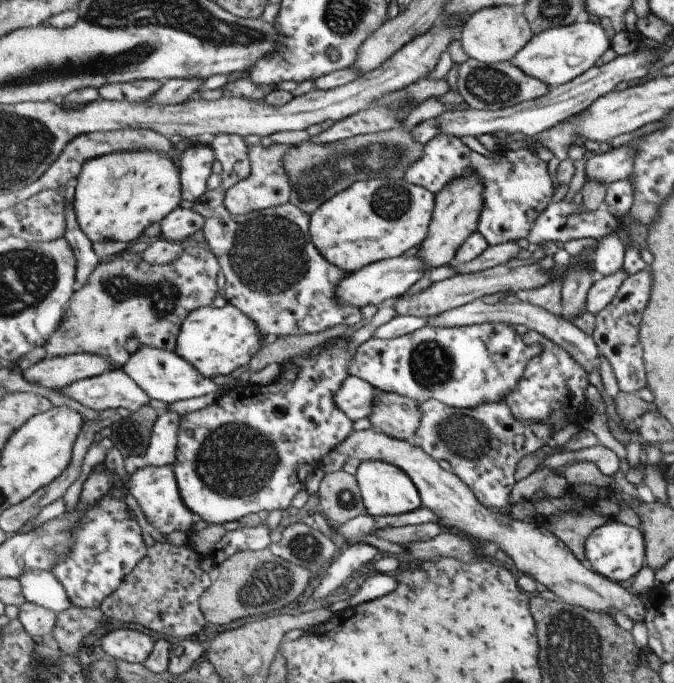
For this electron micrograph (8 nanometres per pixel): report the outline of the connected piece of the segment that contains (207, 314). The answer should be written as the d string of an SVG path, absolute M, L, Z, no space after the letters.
M228 303L222 308L201 307L193 311L184 324L175 352L198 368L208 379L215 376L233 374L237 368L251 362L264 344L271 339L265 338L256 322L240 308Z

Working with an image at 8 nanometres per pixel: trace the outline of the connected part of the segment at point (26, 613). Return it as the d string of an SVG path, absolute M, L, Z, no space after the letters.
M27 601L19 607L19 619L33 638L52 634L57 626L58 613L37 603Z

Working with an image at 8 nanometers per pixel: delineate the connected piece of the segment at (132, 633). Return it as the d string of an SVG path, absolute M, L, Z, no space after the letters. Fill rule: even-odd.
M131 628L115 629L101 638L101 647L107 656L128 663L143 664L152 655L155 646L153 637Z

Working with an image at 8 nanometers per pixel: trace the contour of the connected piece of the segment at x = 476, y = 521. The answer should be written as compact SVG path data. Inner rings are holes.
M375 428L353 431L343 443L332 450L321 462L319 468L325 473L343 470L343 466L356 458L363 461L387 461L401 467L414 480L424 505L440 516L441 525L446 529L474 538L479 545L485 541L496 542L515 564L519 572L534 576L559 599L572 605L586 608L594 613L611 615L615 610L624 612L634 622L644 622L647 614L646 603L641 594L627 590L625 586L587 568L576 556L565 540L561 540L551 525L541 521L527 523L511 520L508 510L491 510L477 498L476 492L461 480L453 470L443 470L436 458L429 456L421 447L409 444L396 437L379 432Z

